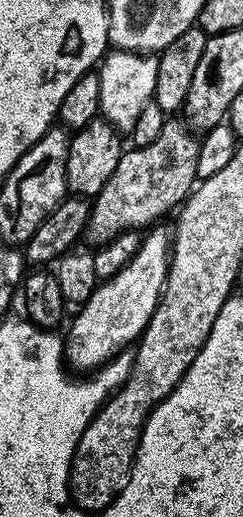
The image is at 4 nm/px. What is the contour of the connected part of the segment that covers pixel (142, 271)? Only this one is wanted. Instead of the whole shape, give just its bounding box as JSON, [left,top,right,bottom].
[65,225,173,373]

